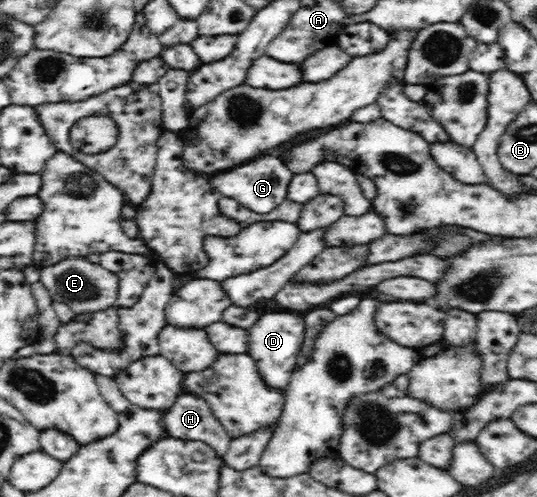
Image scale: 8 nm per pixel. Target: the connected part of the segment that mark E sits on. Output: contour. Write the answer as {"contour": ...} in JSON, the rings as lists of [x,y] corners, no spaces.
{"contour":[[[69,256],[52,266],[40,269],[39,279],[44,283],[55,304],[64,303],[76,314],[98,312],[116,305],[118,277],[102,263],[92,263],[80,256]]]}

